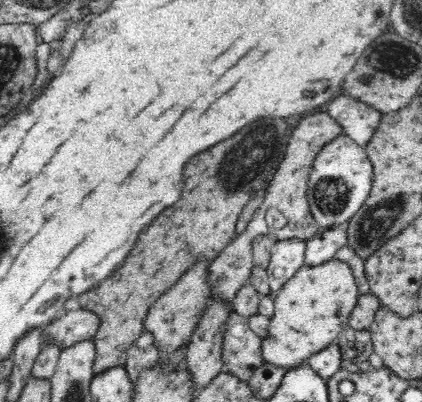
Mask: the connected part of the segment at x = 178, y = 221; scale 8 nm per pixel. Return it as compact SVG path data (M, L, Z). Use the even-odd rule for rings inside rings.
M260 118L256 122L250 122L248 126L244 126L244 130L236 132L232 138L220 142L218 146L200 152L198 162L196 158L192 158L192 162L188 162L184 170L186 184L180 200L172 204L168 210L164 210L156 218L156 222L152 222L148 228L140 232L132 252L121 262L115 273L79 296L80 307L95 312L100 317L100 326L92 338L96 345L96 356L92 366L94 375L115 366L124 366L128 348L145 331L144 320L150 307L166 294L166 291L172 288L196 261L204 257L212 262L236 237L235 228L241 210L255 194L267 187L270 177L284 158L284 150L288 146L288 132L288 122L284 118Z

